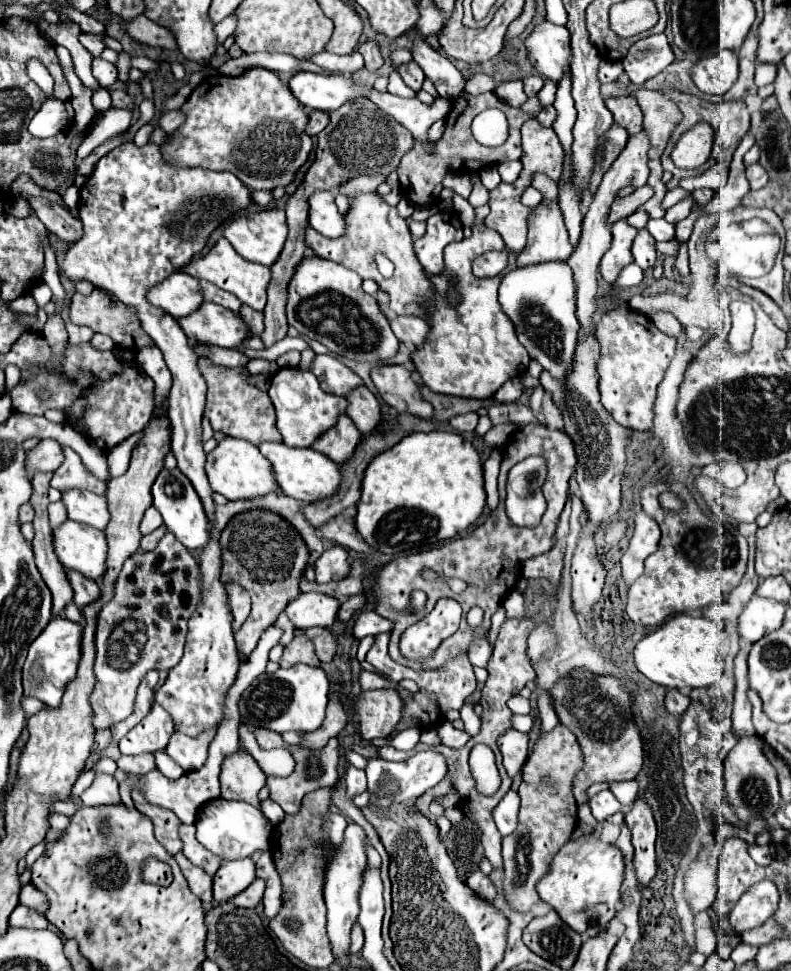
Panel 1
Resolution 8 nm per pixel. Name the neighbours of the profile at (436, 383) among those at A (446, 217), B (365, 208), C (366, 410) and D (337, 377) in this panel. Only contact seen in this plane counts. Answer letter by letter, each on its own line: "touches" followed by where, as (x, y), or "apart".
A: touches (443, 256)
B: touches (430, 296)
C: apart
D: apart

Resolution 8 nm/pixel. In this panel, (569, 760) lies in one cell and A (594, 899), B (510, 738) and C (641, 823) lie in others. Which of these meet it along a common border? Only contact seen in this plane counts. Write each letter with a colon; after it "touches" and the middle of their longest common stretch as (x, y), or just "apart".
A: touches (548, 868)
B: touches (526, 761)
C: apart

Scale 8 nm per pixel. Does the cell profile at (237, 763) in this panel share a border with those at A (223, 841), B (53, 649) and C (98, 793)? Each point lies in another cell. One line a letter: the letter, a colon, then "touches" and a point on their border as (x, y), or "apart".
A: touches (240, 799)
B: apart
C: apart

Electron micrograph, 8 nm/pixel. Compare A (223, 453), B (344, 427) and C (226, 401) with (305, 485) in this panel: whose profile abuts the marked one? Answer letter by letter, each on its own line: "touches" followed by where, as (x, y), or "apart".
A: touches (271, 465)
B: touches (324, 455)
C: touches (269, 441)

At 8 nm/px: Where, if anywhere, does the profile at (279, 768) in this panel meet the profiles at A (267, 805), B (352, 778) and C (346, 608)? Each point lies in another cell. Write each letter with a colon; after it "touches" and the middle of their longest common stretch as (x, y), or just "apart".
A: apart
B: apart
C: apart

